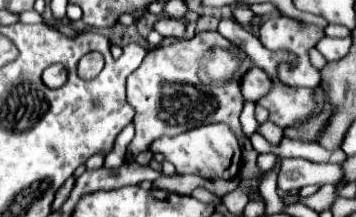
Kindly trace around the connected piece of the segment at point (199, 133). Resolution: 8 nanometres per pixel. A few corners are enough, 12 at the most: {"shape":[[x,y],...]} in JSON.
{"shape":[[227,124],[157,138],[177,174],[231,180],[241,148]]}

